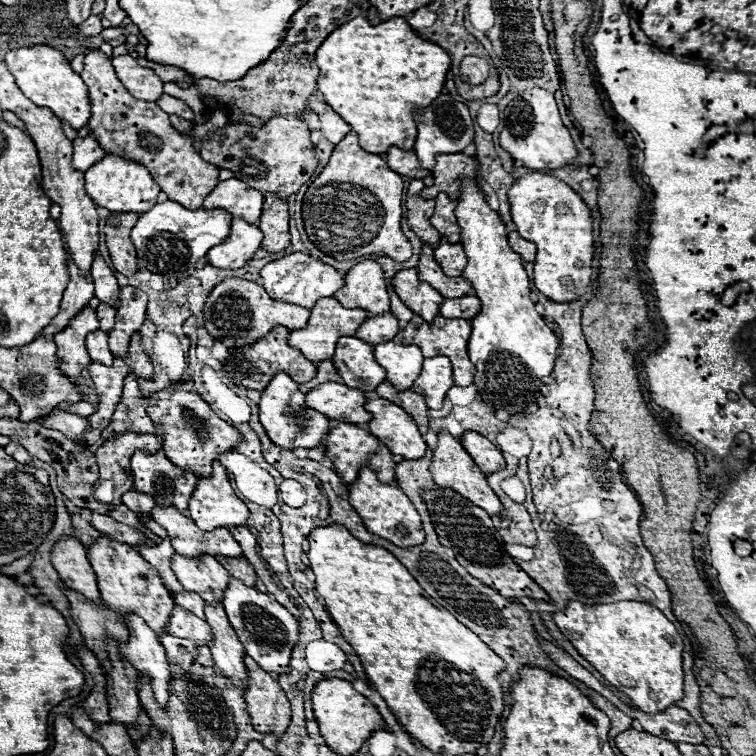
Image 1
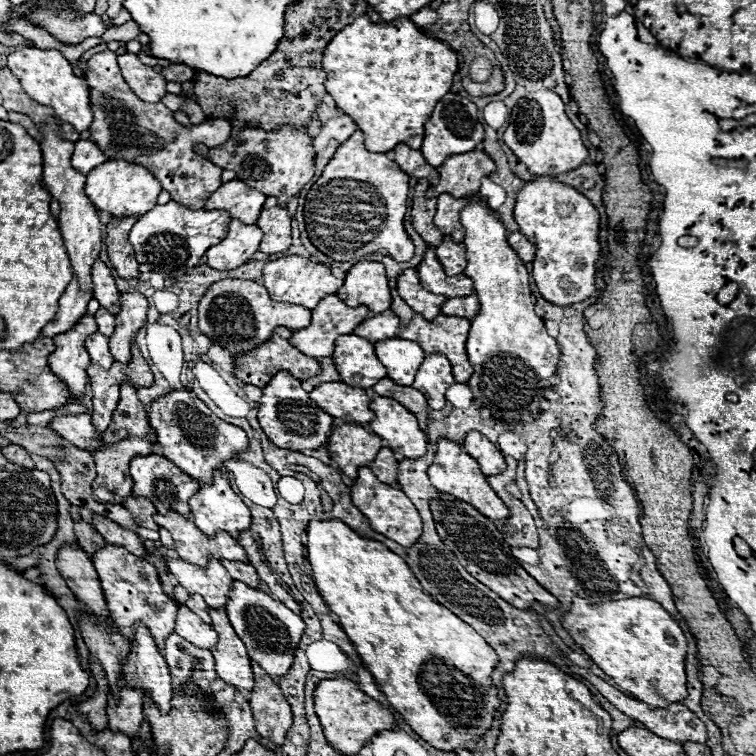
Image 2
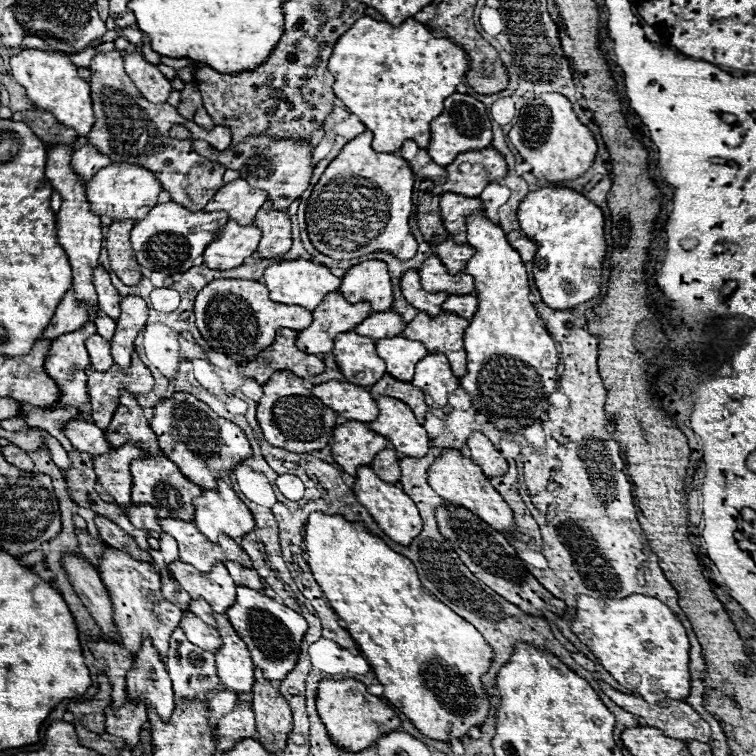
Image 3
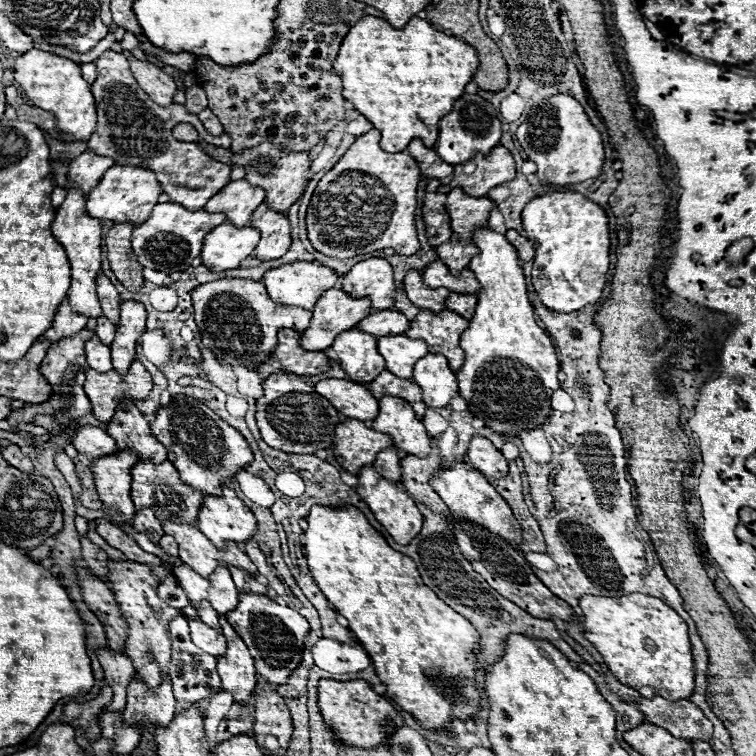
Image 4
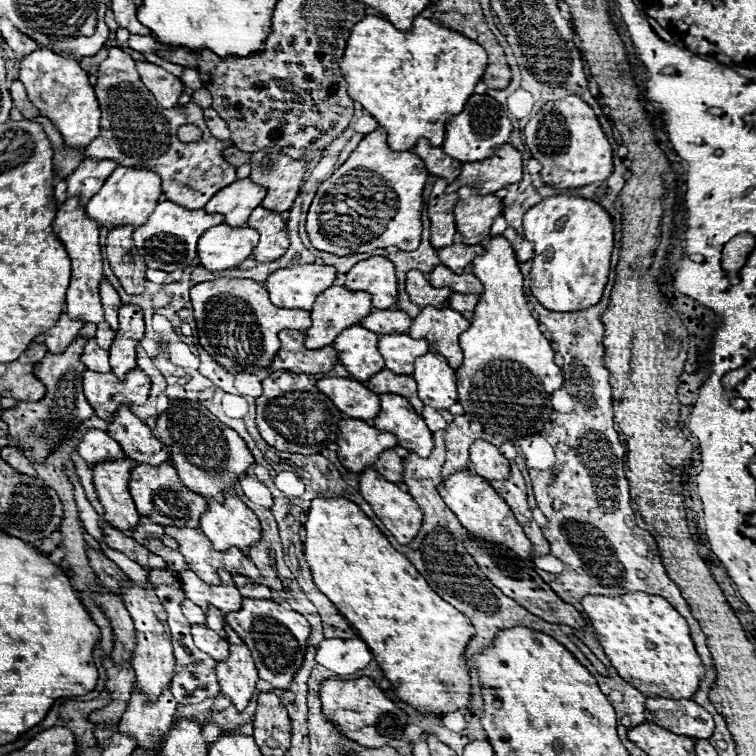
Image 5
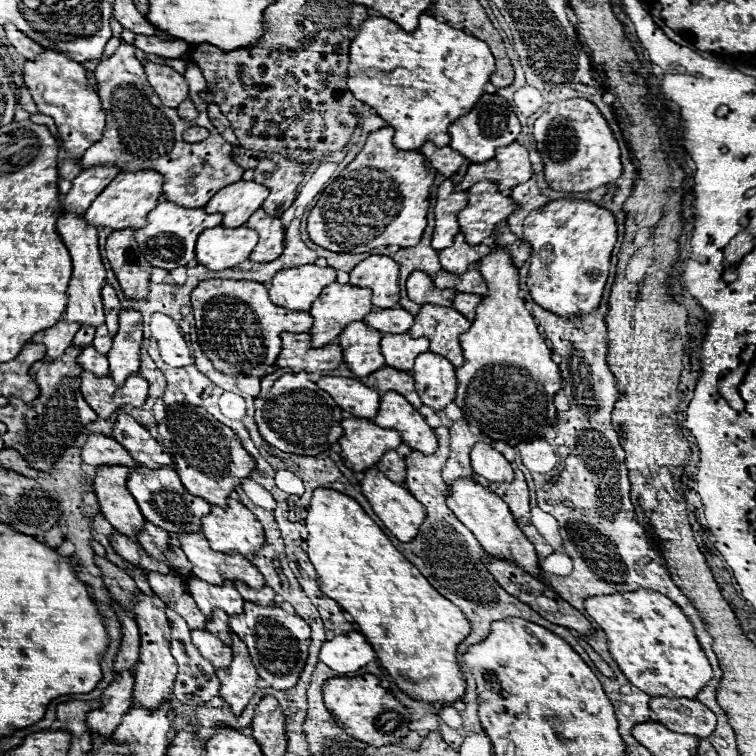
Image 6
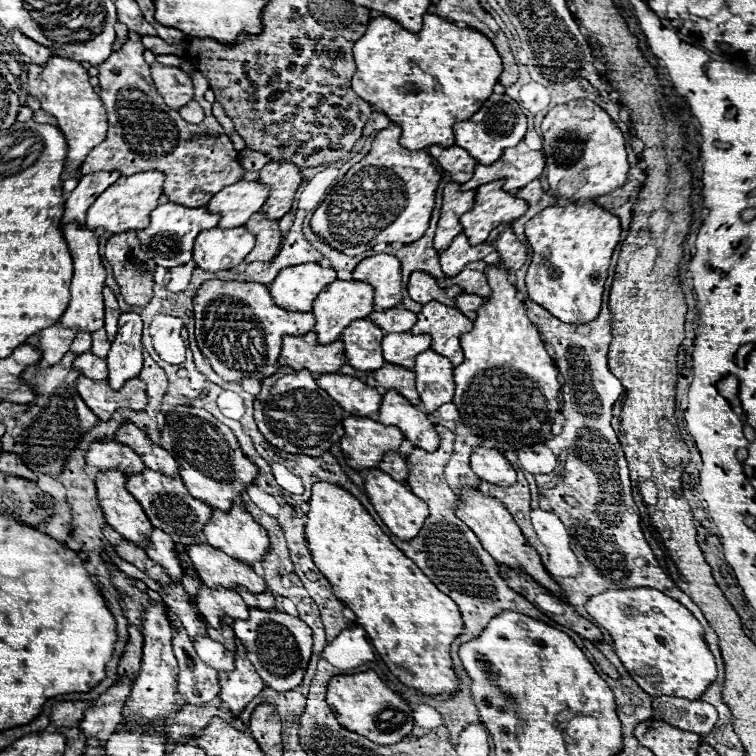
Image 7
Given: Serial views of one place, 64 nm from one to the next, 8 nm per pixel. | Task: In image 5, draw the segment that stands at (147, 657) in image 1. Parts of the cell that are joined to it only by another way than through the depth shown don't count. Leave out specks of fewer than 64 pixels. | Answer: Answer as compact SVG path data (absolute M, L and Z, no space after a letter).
M134 686L126 712L120 718L118 730L124 734L134 734L138 744L144 748L156 748L160 738L170 730L176 716L178 702L174 700L170 688L164 688L160 698L150 702Z

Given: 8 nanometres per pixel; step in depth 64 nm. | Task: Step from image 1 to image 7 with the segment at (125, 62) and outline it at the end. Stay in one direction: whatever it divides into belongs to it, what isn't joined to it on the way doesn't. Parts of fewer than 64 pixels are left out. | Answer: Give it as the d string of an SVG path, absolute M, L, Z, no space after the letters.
M154 62L154 64L150 64L150 74L152 74L156 90L160 92L160 96L164 98L164 102L170 108L178 110L192 100L192 96L194 96L192 80L180 68Z

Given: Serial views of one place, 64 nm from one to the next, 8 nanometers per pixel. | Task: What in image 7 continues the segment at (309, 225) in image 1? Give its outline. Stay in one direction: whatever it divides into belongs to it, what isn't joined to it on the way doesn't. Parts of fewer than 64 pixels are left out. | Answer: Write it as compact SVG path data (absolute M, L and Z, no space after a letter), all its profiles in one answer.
M390 124L388 128L380 130L372 140L370 152L358 164L354 164L344 174L344 178L340 178L330 188L326 198L320 202L320 206L312 214L312 220L310 220L312 232L322 242L332 246L334 250L344 252L348 256L356 256L356 254L362 254L362 252L374 248L380 242L412 244L412 242L420 240L420 236L428 228L430 214L432 214L434 200L436 200L436 186L442 178L442 172L440 172L436 160L432 160L426 150L406 150L406 148L402 148L398 144L400 132L402 130L396 124Z

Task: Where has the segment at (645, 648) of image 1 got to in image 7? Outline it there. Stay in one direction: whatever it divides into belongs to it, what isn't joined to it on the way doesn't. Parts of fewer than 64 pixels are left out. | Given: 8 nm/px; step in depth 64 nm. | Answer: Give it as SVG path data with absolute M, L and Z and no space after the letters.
M654 588L608 590L586 602L586 612L606 628L614 640L614 652L632 680L650 696L700 698L714 682L716 664L702 638L700 622L676 600Z

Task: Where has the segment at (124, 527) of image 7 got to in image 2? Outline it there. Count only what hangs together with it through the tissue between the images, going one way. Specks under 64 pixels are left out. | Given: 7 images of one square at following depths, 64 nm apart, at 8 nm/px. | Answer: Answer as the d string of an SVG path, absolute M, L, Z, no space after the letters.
M128 436L116 444L104 444L94 452L98 480L114 492L114 502L122 502L132 492L132 476L128 464L134 456L154 454L154 444L148 438Z

